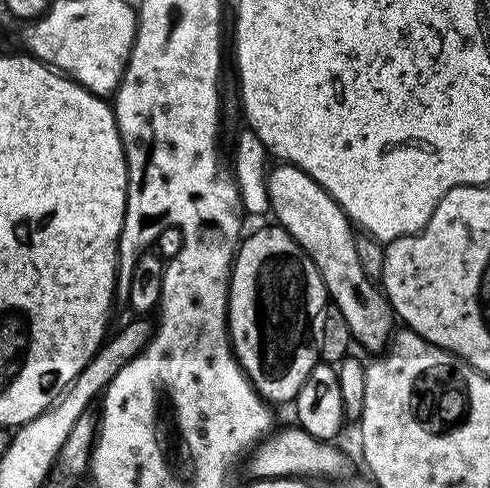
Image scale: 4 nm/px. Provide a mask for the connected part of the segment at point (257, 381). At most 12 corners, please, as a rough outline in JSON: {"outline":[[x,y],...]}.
{"outline":[[279,226],[232,261],[232,353],[269,405],[318,363],[326,303]]}

